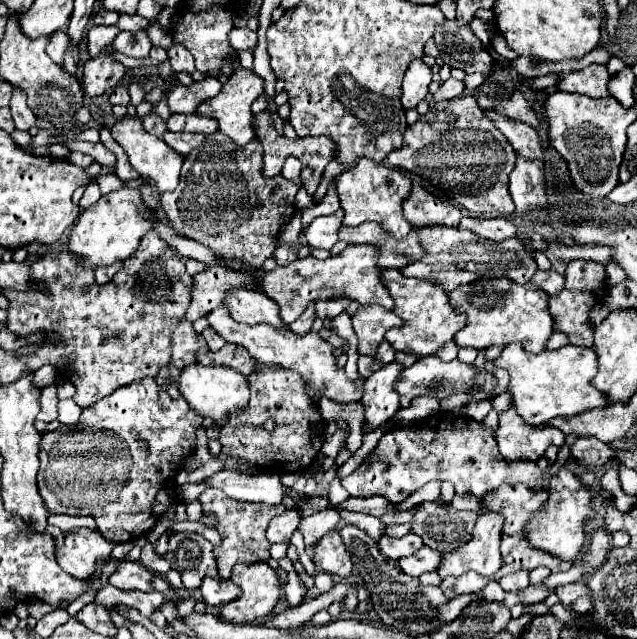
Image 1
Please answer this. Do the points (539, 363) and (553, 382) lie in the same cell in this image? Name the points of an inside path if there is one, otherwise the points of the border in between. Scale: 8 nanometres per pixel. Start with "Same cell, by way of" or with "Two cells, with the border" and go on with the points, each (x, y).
Same cell, by way of (542, 375)

